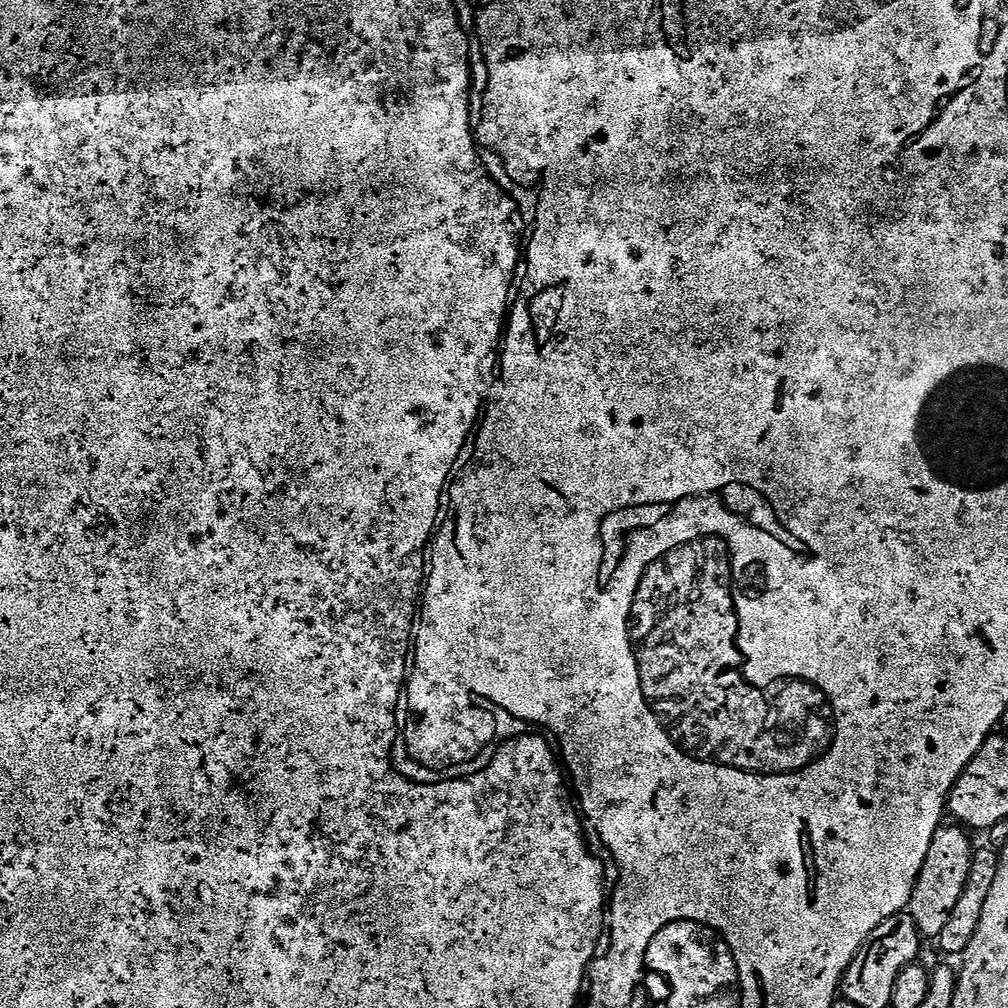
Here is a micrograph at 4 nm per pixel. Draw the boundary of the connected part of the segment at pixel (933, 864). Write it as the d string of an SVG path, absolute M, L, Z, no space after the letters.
M941 827L932 840L928 857L924 868L920 871L920 879L916 881L916 888L908 907L909 915L912 915L925 939L939 939L942 930L946 928L946 923L950 922L950 916L958 906L962 892L966 890L966 882L971 876L974 857L972 840L968 837L971 835L963 827L952 827L956 828Z

